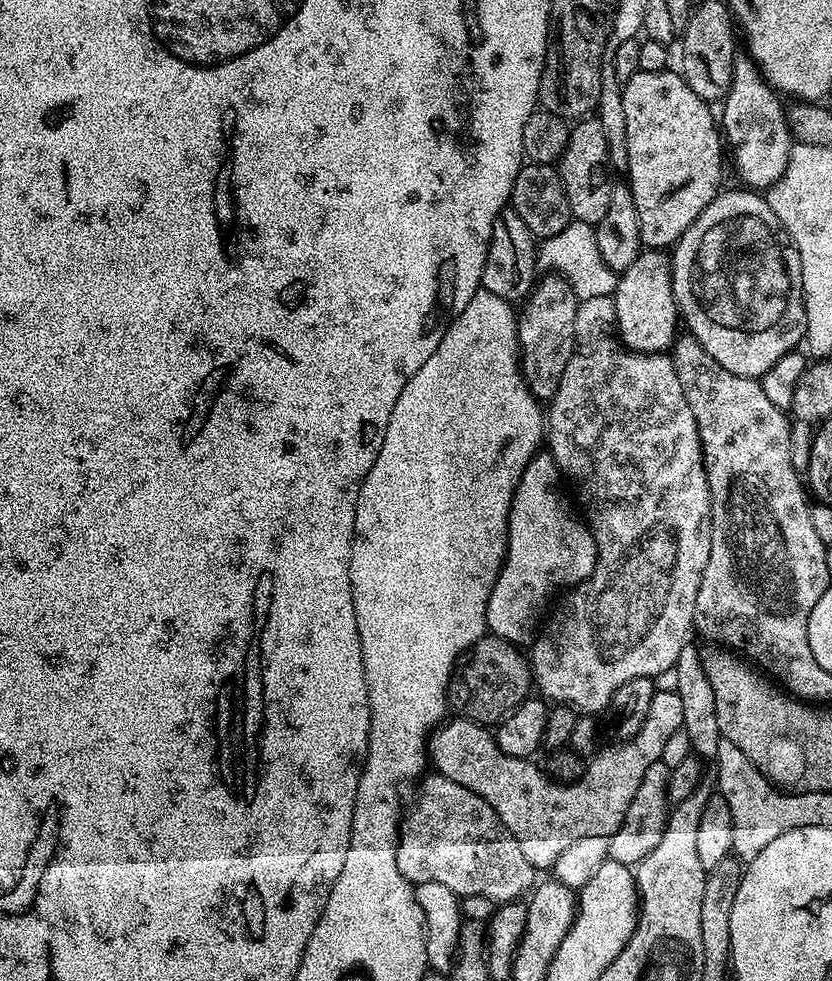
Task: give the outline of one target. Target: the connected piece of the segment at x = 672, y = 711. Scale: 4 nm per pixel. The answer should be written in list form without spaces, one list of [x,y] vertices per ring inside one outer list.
[[[656,692],[654,702],[650,702],[650,714],[646,714],[646,722],[642,722],[642,730],[634,734],[631,740],[612,742],[609,748],[601,747],[596,755],[587,761],[584,776],[572,784],[562,784],[552,779],[543,767],[540,768],[531,759],[523,760],[506,754],[498,746],[495,735],[485,725],[476,724],[472,720],[452,718],[441,723],[429,735],[426,741],[426,756],[439,775],[458,782],[458,786],[466,786],[466,790],[474,790],[478,798],[485,800],[498,814],[506,830],[518,842],[522,854],[526,854],[526,862],[530,862],[537,870],[551,869],[562,855],[582,838],[598,838],[599,836],[613,836],[622,826],[622,818],[626,818],[626,810],[630,801],[638,791],[642,777],[654,762],[658,762],[670,734],[681,731],[682,698],[674,692]]]

